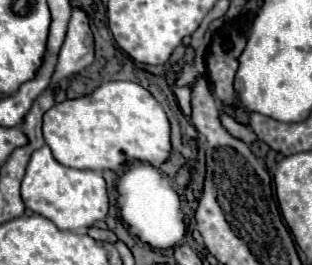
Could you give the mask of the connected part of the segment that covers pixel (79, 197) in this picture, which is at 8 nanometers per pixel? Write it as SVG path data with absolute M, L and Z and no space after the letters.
M46 144L34 150L30 156L20 194L28 210L52 220L60 230L88 228L94 222L104 220L108 214L108 192L102 174L96 170L76 170L62 166L52 158L52 152Z

